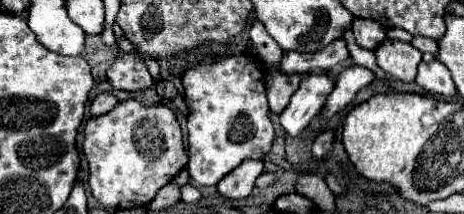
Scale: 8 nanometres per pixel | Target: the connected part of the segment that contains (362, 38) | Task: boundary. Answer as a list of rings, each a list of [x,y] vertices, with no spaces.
[[[355,18],[355,42],[361,48],[375,50],[377,44],[381,44],[383,40],[385,40],[385,28],[379,22]]]

